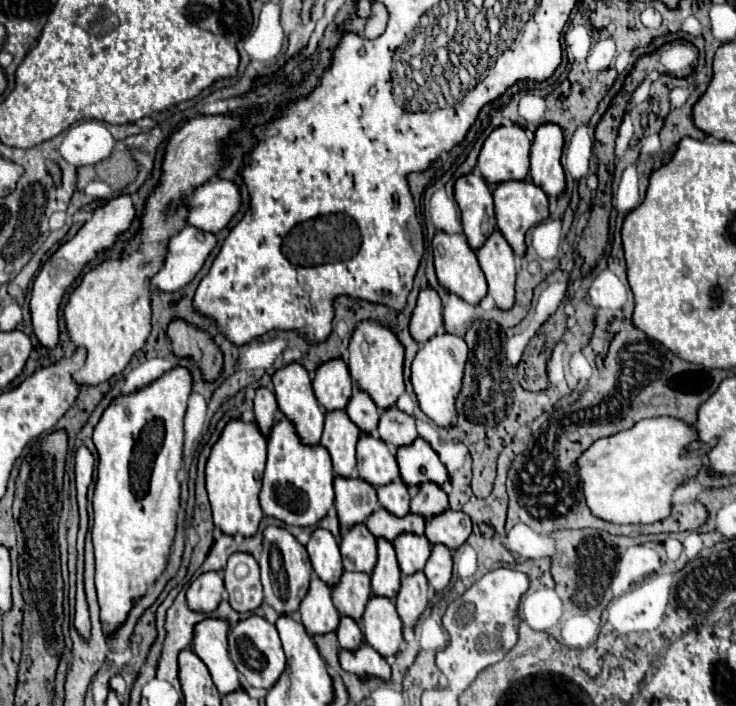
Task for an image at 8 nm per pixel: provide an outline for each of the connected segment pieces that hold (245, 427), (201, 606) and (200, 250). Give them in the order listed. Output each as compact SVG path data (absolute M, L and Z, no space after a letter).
M230 420L206 462L206 492L212 506L214 524L224 534L252 536L262 520L262 510L258 504L258 492L262 482L262 472L266 464L266 436L260 432L258 424L244 420Z
M218 572L200 574L186 590L186 600L192 610L212 612L224 594L224 580Z
M184 226L182 232L170 238L168 254L162 270L152 278L154 286L164 292L174 292L186 286L204 266L208 254L216 246L216 236Z

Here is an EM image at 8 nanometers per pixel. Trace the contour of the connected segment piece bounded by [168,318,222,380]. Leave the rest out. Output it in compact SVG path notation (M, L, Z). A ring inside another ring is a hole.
M174 318L168 324L168 336L172 338L174 354L192 356L194 360L198 360L206 380L216 380L220 376L222 350L206 330L200 330L198 326L194 326L186 320Z

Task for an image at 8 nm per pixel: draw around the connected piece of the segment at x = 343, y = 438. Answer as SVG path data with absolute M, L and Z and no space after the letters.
M326 412L324 434L320 444L328 448L332 456L334 474L356 476L356 440L358 426L346 416L346 412Z

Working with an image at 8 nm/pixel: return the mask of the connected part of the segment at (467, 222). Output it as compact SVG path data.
M470 172L456 180L454 198L460 206L464 234L470 246L476 250L496 228L492 190L480 174Z

